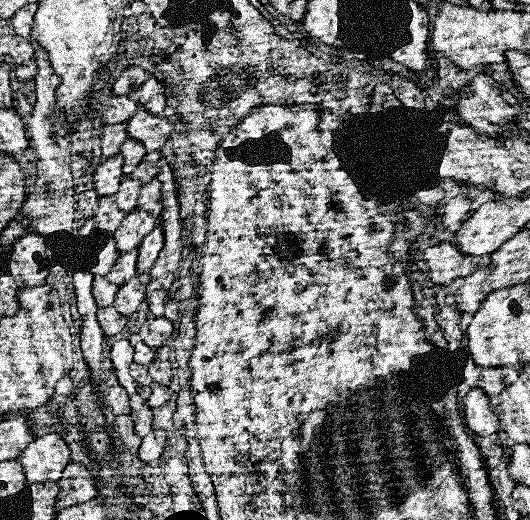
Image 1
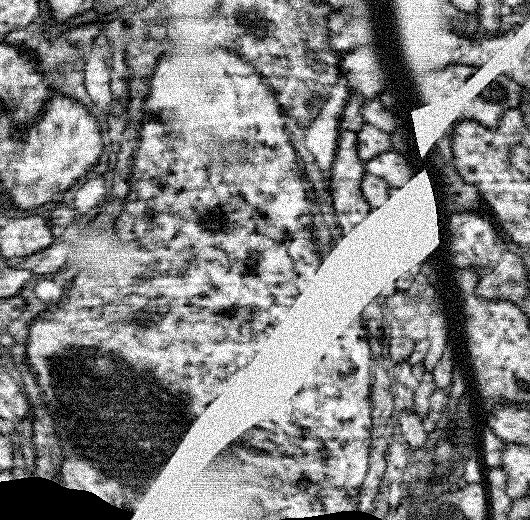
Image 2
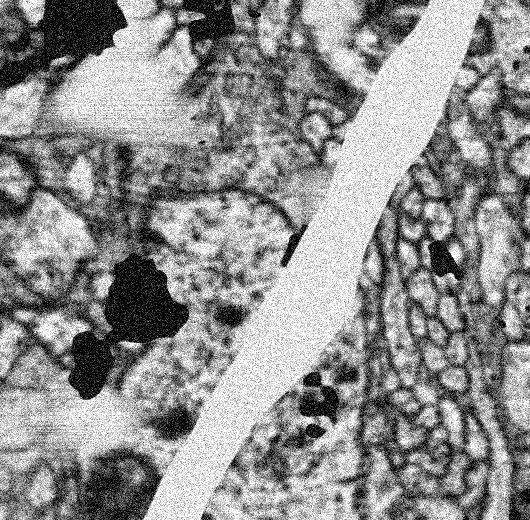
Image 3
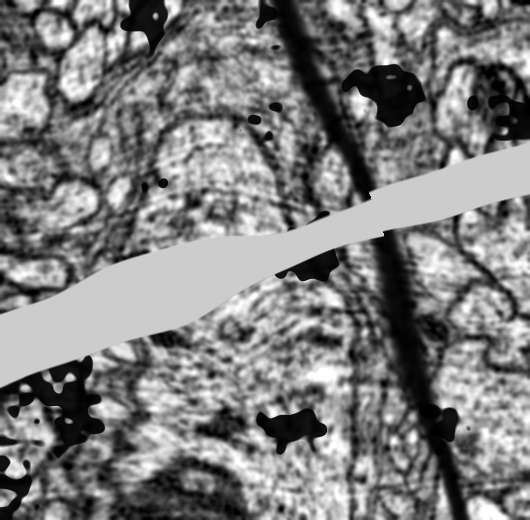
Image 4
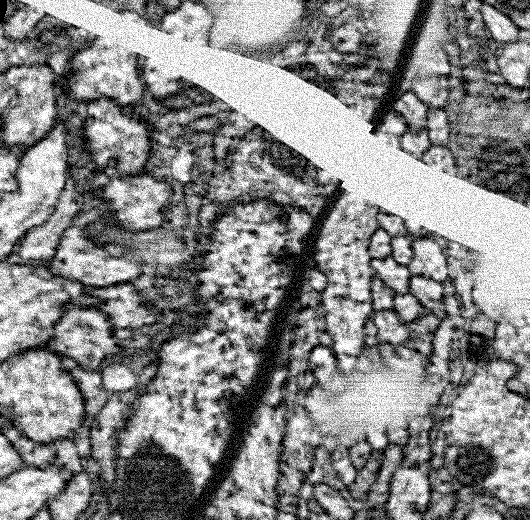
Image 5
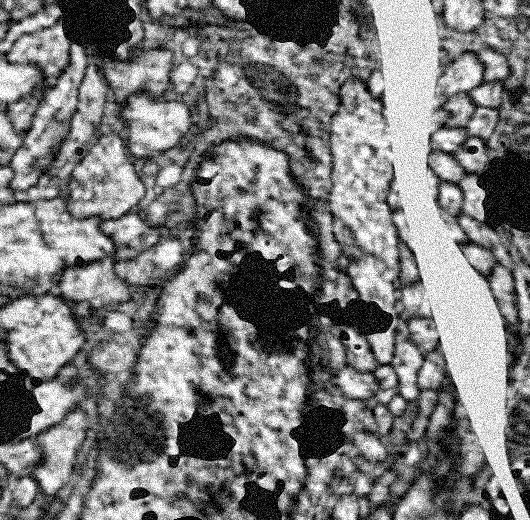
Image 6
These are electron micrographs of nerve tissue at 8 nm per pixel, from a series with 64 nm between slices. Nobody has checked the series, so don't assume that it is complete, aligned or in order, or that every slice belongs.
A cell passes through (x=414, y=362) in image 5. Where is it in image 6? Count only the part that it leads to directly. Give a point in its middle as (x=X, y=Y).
(x=426, y=333)

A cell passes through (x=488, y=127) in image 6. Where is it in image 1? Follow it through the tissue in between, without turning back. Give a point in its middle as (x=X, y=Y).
(x=111, y=138)

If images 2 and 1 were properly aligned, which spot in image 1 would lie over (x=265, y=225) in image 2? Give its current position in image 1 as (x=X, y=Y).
(x=246, y=264)

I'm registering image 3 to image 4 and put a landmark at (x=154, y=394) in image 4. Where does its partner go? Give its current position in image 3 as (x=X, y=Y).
(x=141, y=380)

